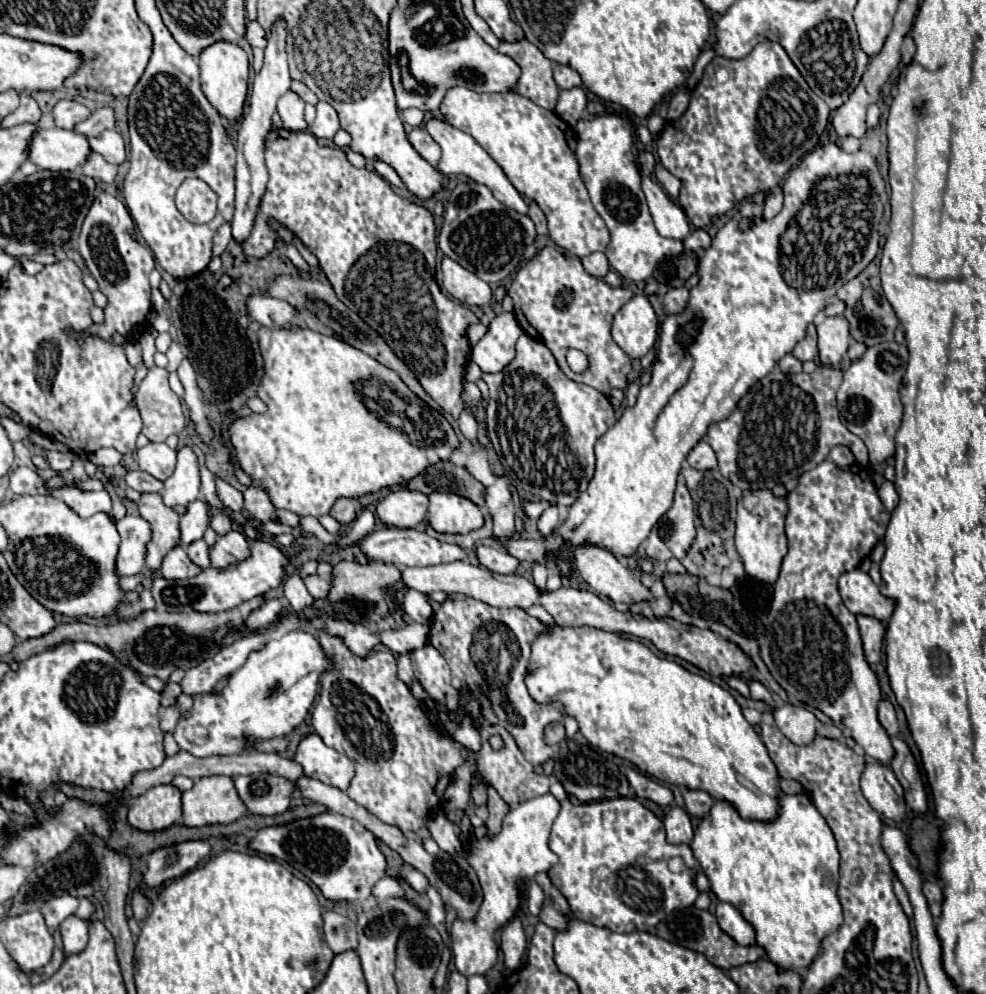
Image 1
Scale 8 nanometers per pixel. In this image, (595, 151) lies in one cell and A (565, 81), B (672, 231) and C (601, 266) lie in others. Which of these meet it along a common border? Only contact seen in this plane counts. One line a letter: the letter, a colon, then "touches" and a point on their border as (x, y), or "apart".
A: apart
B: touches (652, 216)
C: touches (607, 260)

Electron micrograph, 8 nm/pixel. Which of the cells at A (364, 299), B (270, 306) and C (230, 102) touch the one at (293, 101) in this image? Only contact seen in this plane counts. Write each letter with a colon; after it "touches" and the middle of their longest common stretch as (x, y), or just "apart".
A: touches (294, 131)
B: apart
C: apart

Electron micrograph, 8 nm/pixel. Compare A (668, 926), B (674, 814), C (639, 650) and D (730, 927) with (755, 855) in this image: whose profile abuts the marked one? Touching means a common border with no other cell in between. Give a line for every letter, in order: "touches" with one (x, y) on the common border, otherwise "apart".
A: touches (763, 948)
B: touches (693, 834)
C: touches (748, 818)
D: touches (743, 916)

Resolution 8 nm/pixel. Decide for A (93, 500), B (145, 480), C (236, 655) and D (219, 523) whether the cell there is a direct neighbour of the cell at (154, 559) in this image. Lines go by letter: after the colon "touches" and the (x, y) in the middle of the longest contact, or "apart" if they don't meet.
A: apart
B: touches (150, 492)
C: apart
D: apart

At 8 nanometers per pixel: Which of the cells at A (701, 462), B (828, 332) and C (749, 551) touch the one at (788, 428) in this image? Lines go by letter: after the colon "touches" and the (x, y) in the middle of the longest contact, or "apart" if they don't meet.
A: touches (714, 452)
B: touches (828, 365)
C: touches (762, 489)

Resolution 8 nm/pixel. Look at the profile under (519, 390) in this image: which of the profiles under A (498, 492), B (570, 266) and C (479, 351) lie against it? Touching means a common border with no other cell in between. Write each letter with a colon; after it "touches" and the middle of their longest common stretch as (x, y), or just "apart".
A: touches (508, 480)
B: touches (560, 368)
C: touches (514, 356)

